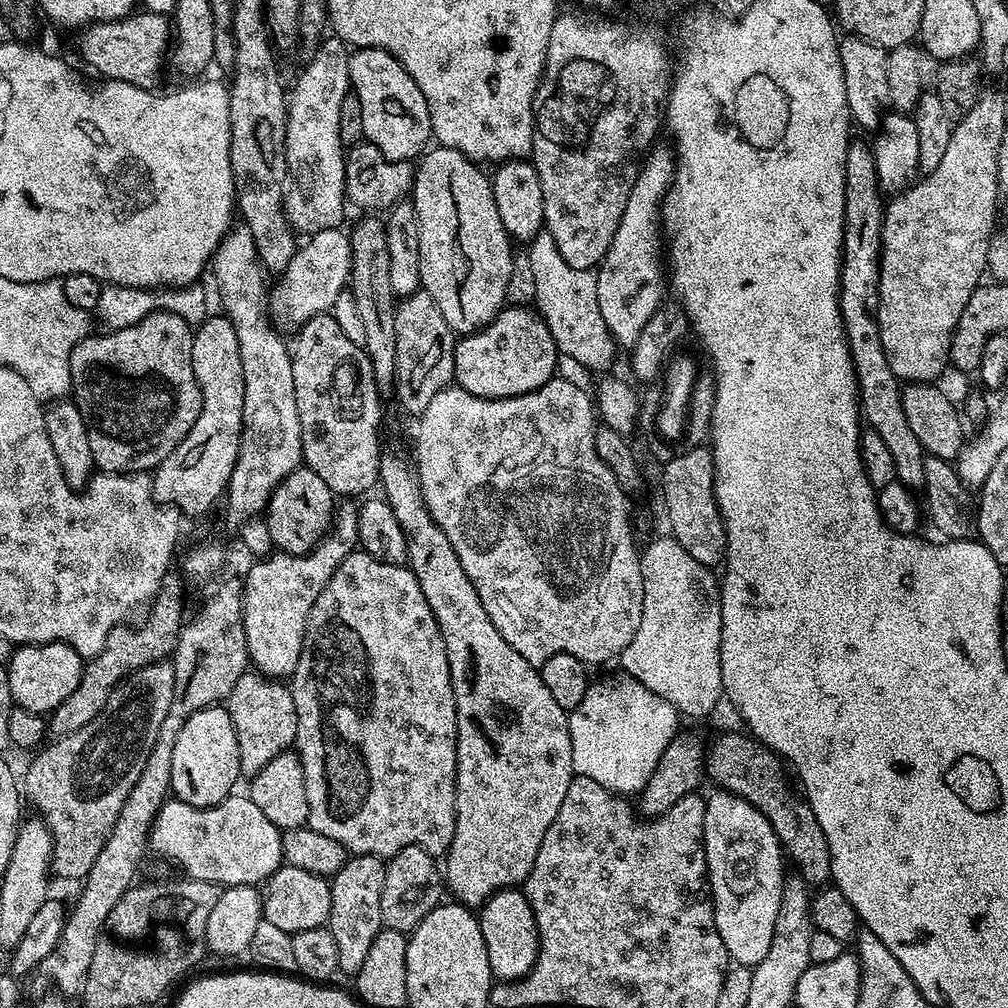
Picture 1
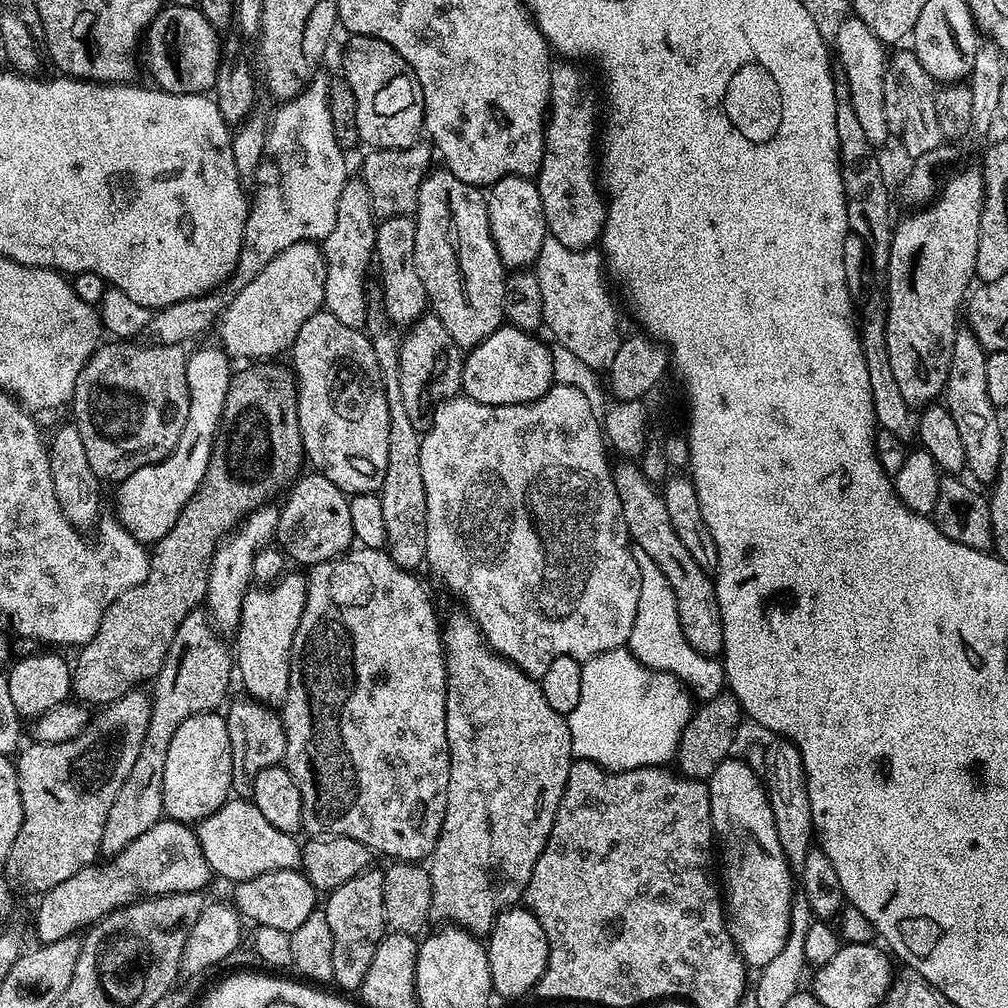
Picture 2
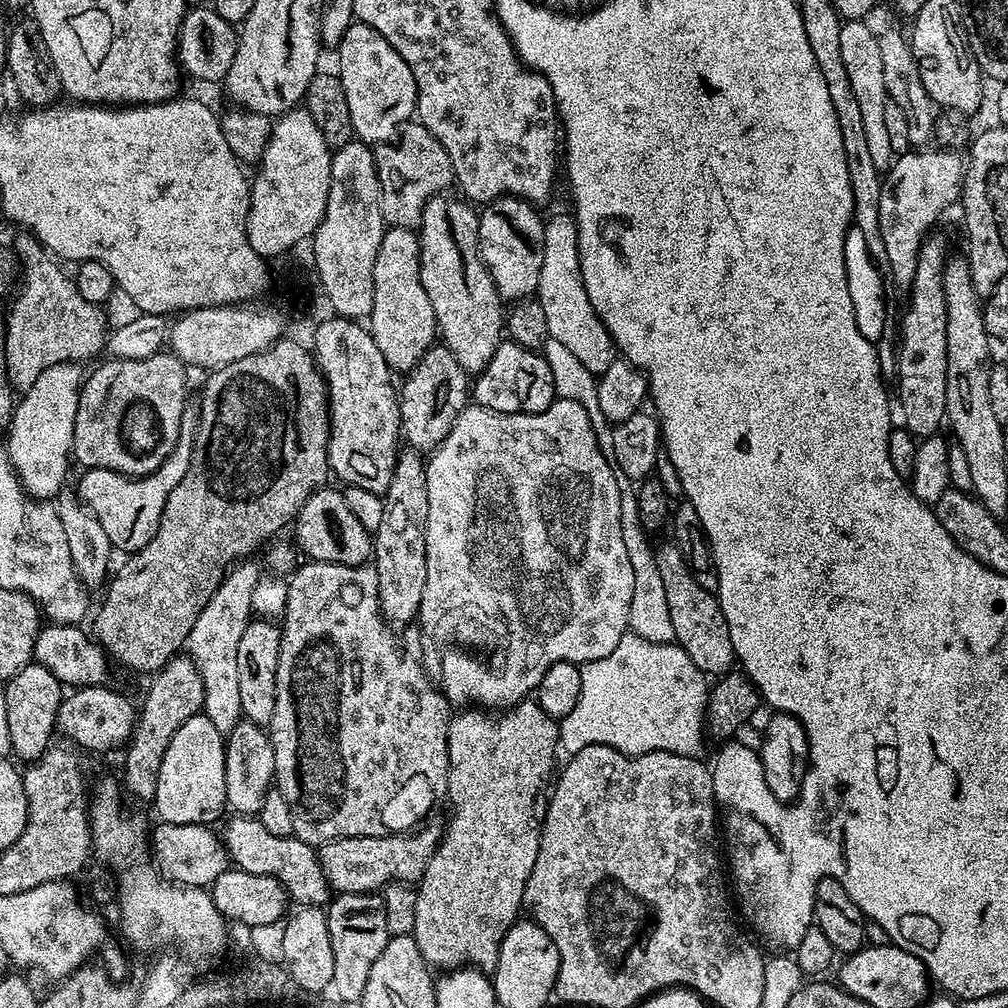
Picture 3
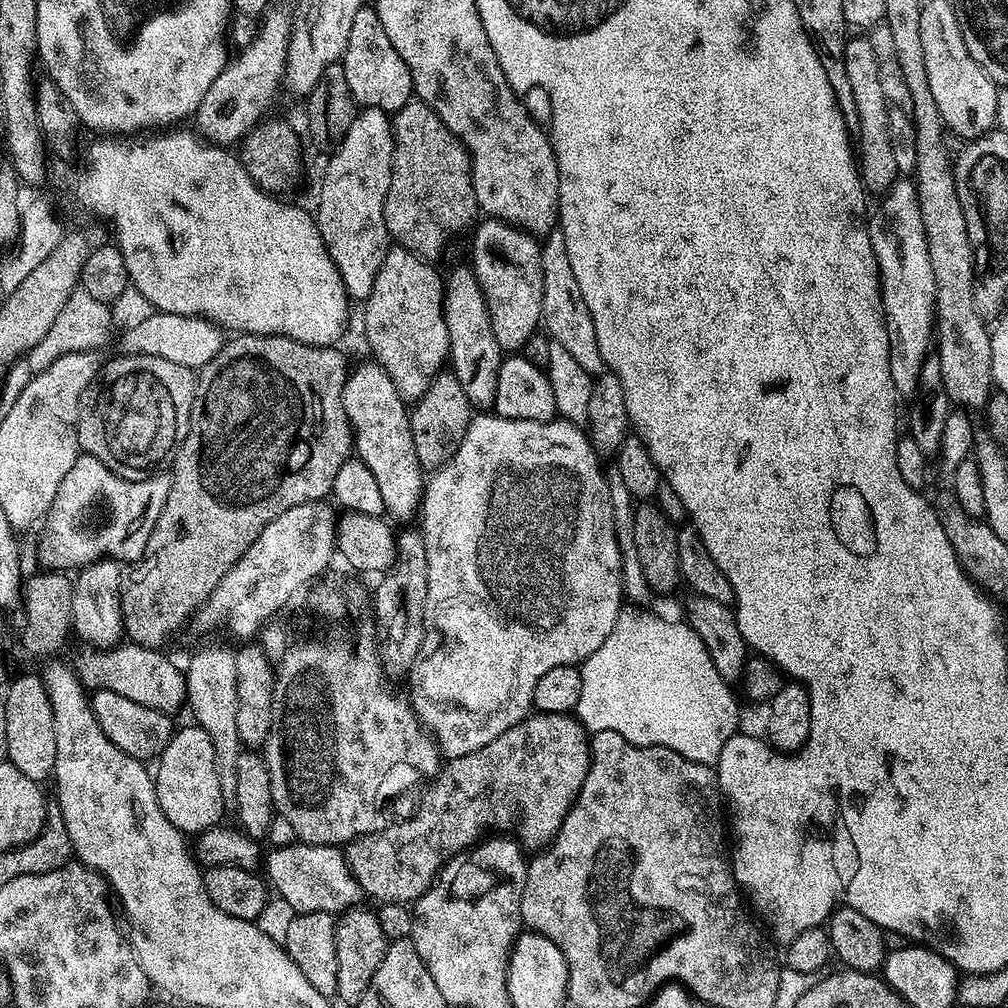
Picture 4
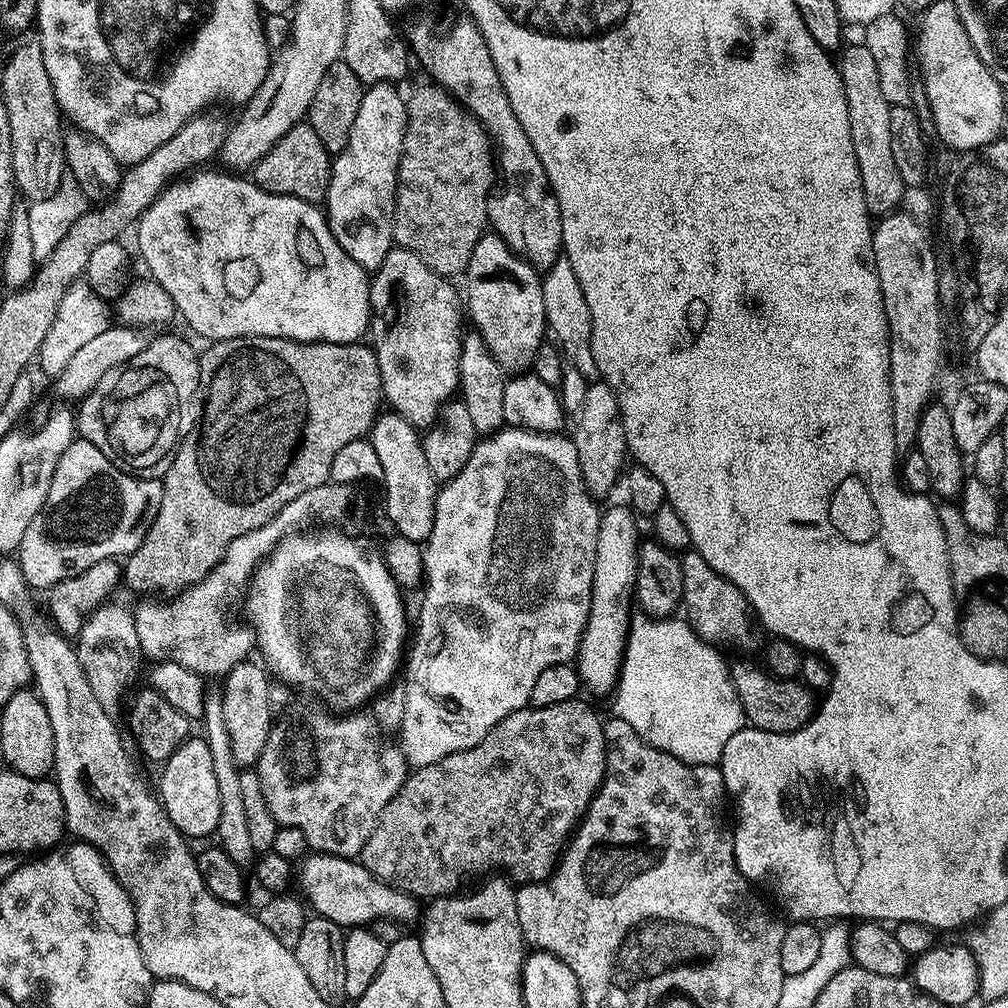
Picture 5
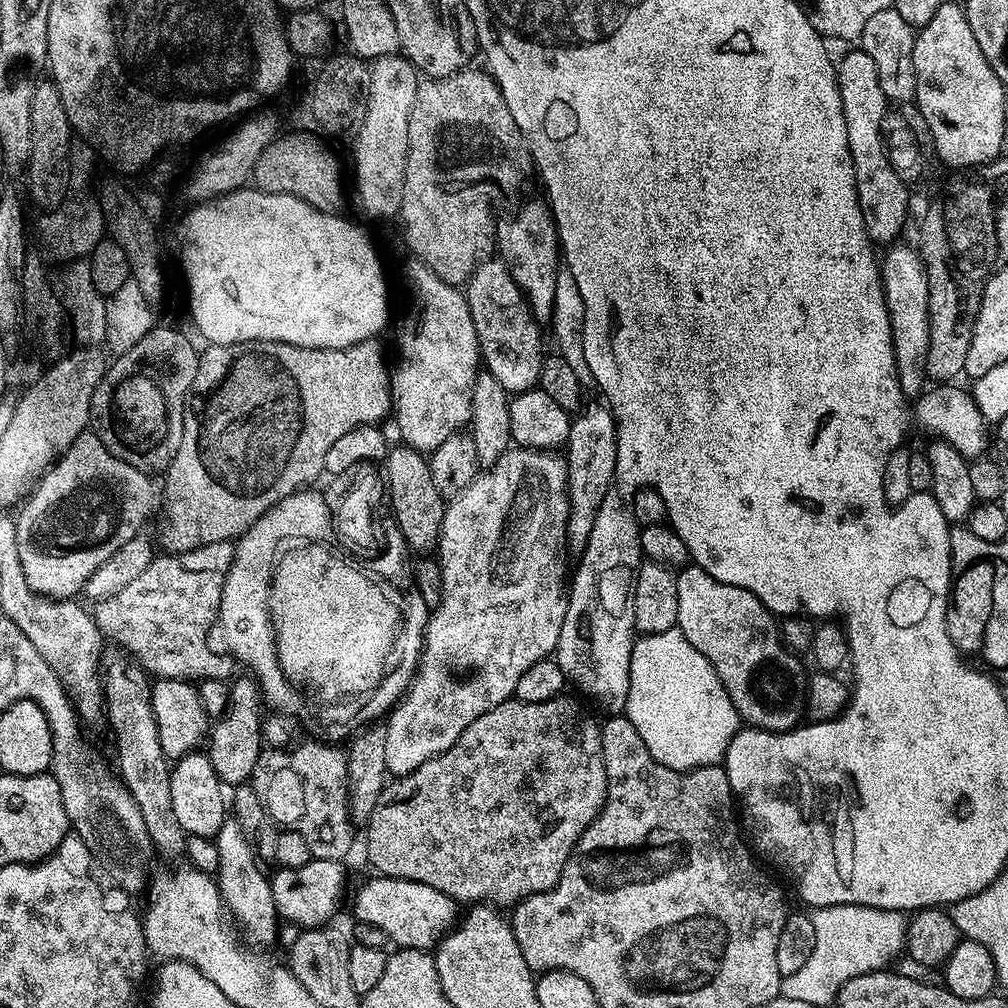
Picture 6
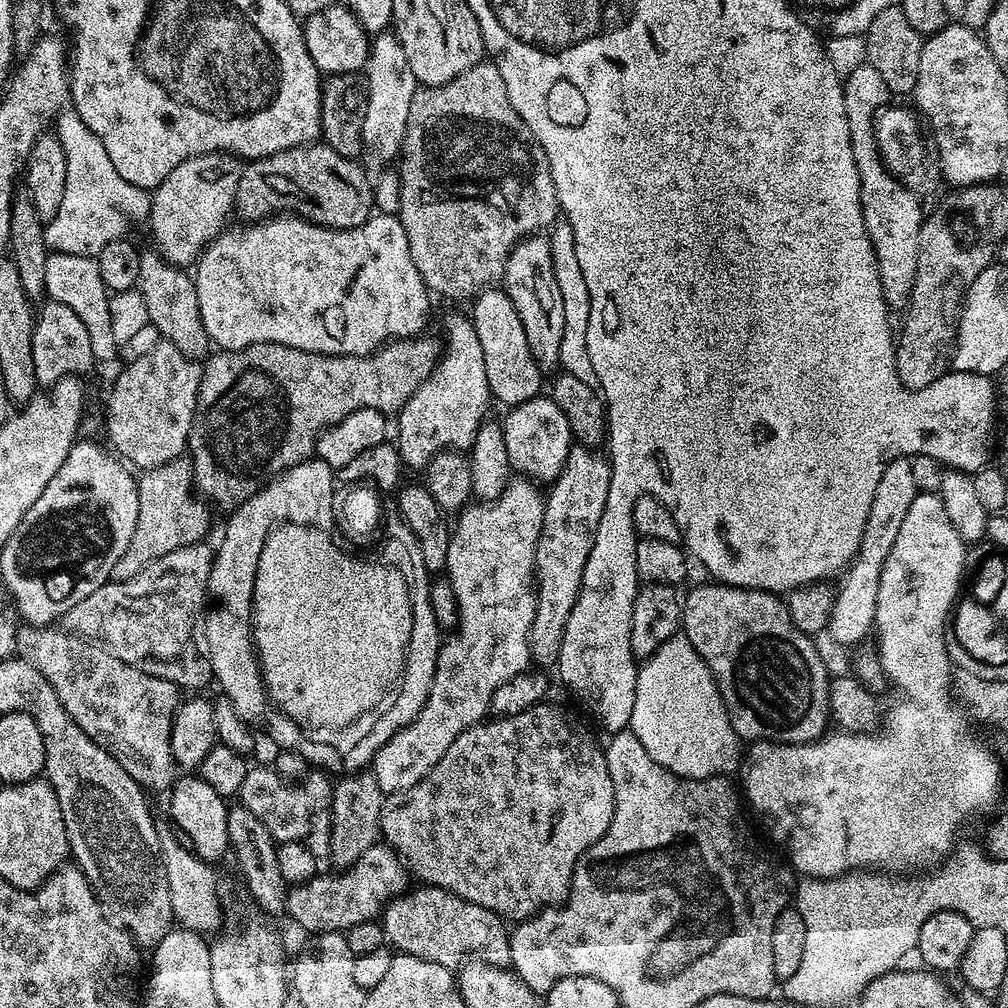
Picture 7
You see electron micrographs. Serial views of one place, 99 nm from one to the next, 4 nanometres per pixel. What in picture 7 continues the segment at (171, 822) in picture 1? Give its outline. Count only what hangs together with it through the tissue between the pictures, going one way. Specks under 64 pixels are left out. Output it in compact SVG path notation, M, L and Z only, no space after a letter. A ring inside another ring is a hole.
M420 886L420 889L409 890L403 896L396 897L382 912L384 939L397 953L414 958L427 958L430 962L438 962L442 966L455 969L463 965L467 956L481 956L488 966L508 966L512 964L512 945L510 928L496 912L486 906L478 906L466 898L456 896L441 888Z

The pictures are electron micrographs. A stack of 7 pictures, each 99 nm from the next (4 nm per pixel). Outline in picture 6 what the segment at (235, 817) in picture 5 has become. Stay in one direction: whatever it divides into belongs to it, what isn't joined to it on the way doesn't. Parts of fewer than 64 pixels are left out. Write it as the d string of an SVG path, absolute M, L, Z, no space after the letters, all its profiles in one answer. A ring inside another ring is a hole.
M226 818L214 839L218 846L218 870L214 879L220 890L220 897L224 899L224 907L230 913L235 927L249 945L275 945L278 940L278 917L272 885L265 871L254 862L254 854L242 835L242 826L238 826L235 818Z

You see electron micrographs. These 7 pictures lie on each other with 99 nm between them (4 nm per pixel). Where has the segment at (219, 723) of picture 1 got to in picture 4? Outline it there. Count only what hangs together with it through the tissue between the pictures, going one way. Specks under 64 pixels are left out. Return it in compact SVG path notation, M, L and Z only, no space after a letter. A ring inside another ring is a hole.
M189 726L173 731L172 740L158 757L154 768L156 797L162 806L162 814L178 831L185 834L199 834L208 828L217 827L226 811L222 798L222 786L218 786L214 746L206 730Z

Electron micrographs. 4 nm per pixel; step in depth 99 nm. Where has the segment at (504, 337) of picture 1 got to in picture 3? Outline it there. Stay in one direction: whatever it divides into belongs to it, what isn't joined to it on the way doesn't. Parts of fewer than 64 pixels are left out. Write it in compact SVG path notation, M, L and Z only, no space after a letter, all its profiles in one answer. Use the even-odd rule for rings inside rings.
M505 339L494 350L494 358L475 377L470 388L475 403L499 412L541 412L557 399L550 366L539 351L518 346L513 340Z

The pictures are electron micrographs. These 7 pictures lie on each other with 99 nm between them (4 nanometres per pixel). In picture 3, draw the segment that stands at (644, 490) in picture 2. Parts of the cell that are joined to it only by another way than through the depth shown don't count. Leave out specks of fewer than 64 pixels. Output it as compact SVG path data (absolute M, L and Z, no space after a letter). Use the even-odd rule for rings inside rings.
M674 542L667 543L657 543L654 555L658 574L662 574L662 586L666 590L666 606L670 606L670 626L674 626L675 643L686 650L686 654L690 654L690 662L694 662L698 670L709 677L719 678L733 671L736 664L734 642L730 642L730 626L726 626L726 614L722 614L716 593L706 590L706 586L698 586L698 578L694 578L678 546Z

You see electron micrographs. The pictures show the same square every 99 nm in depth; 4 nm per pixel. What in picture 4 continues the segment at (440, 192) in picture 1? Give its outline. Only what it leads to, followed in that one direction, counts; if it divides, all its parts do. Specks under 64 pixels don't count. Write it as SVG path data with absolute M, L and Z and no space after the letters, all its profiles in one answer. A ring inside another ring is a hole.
M468 266L454 269L446 276L443 285L446 334L450 334L450 371L456 375L458 382L462 382L462 390L466 390L466 398L472 403L473 409L491 409L496 393L502 349L498 346L498 338L494 338L494 326L490 326L486 298L478 286L478 278Z

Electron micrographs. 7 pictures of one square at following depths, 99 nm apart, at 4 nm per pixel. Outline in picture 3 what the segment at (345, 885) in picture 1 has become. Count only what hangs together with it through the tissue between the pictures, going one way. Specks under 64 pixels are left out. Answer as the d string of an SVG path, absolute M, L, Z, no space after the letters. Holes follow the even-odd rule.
M341 892L327 905L326 911L330 930L330 946L334 950L332 987L339 989L340 997L343 997L343 1000L360 1002L362 994L366 990L366 981L370 979L370 970L374 967L374 961L378 959L378 954L382 954L389 938L383 895L371 892Z

